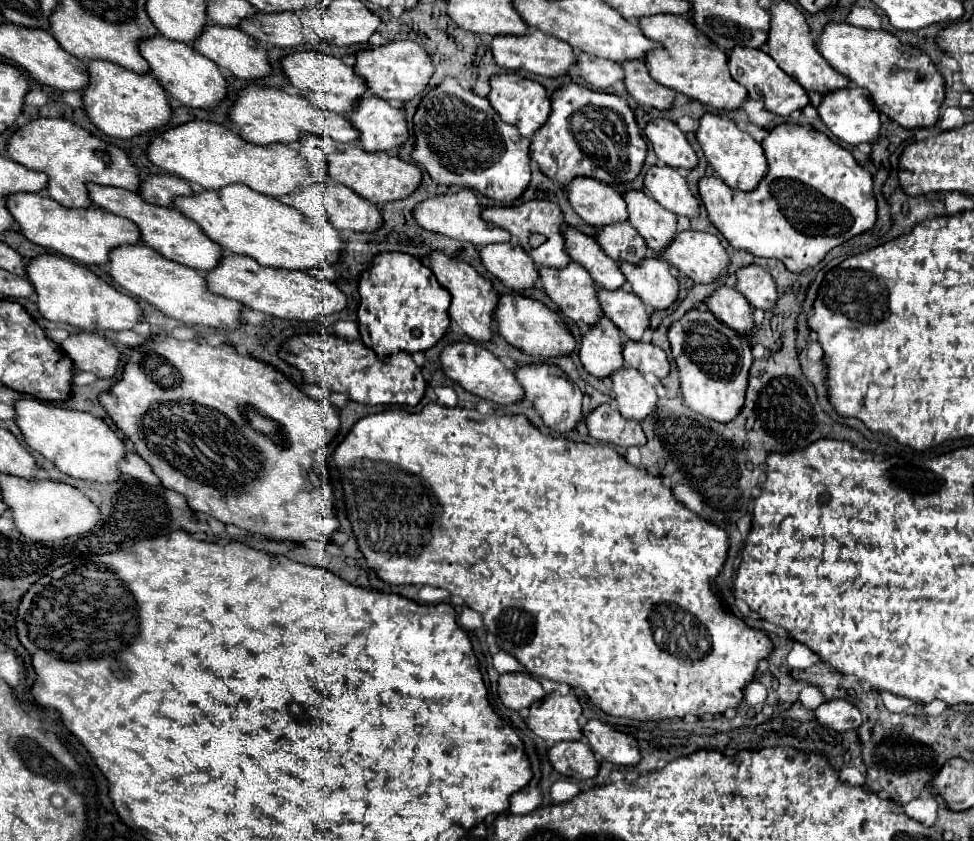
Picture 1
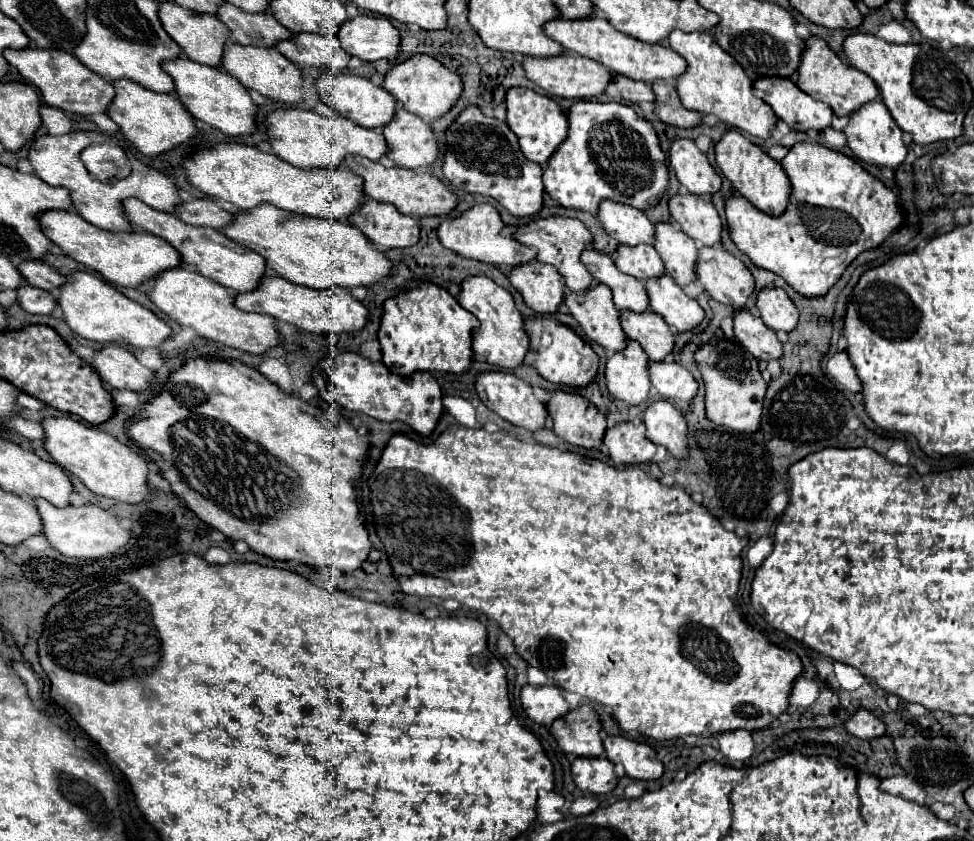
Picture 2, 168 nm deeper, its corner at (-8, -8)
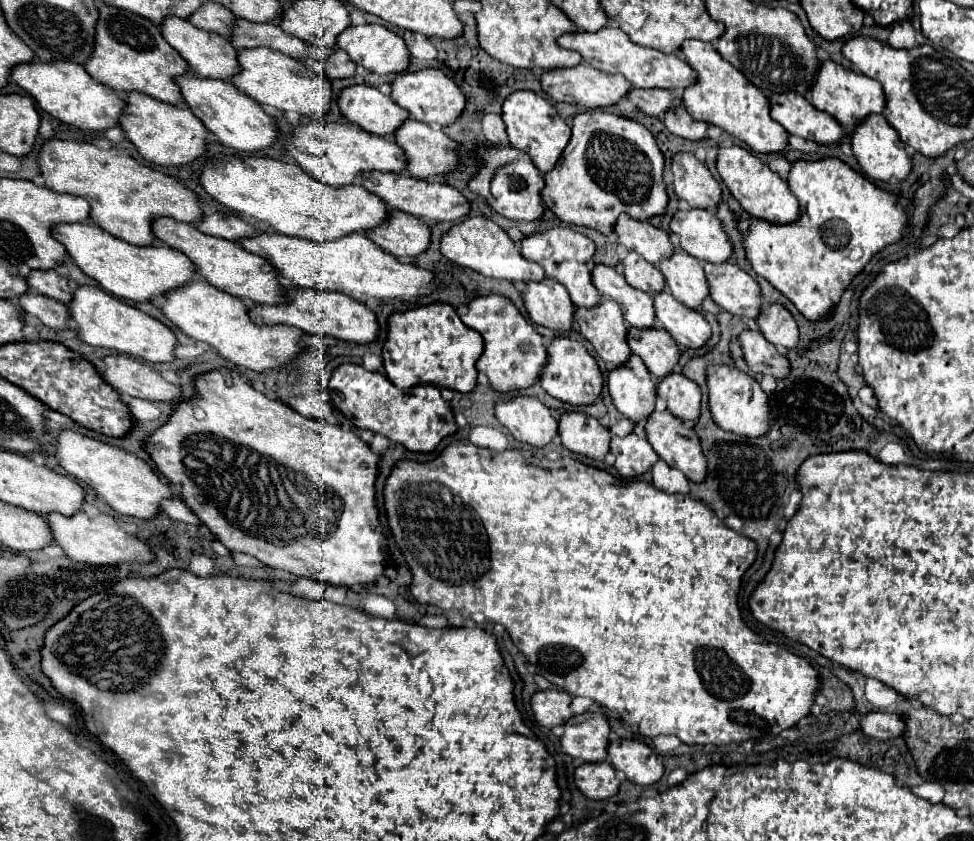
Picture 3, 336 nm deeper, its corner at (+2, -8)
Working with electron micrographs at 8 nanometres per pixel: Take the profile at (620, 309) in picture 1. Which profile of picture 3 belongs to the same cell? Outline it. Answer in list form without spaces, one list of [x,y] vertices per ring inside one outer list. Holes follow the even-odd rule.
[[[629,329],[627,341],[655,377],[669,375],[681,355],[679,345],[663,329]]]

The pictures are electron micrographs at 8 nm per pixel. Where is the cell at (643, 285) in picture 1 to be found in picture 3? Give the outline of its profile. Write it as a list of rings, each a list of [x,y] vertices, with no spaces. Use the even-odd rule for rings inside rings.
[[[667,291],[653,295],[655,317],[659,325],[671,333],[671,337],[685,349],[699,349],[711,337],[711,327],[705,321],[703,313],[697,309],[689,309],[675,301],[675,297]]]

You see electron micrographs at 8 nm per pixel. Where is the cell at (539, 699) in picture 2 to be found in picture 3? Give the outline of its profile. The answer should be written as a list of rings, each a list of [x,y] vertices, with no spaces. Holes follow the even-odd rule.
[[[559,689],[535,691],[531,697],[531,711],[539,725],[555,727],[555,725],[563,725],[573,715],[569,703],[571,699],[567,697],[565,691]]]

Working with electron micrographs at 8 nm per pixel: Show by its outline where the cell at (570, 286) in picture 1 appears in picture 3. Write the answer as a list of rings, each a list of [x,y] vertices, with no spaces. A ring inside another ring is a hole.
[[[603,299],[599,305],[589,309],[577,309],[575,319],[581,335],[595,347],[605,363],[617,367],[627,361],[631,353],[625,337],[627,325],[613,299]]]

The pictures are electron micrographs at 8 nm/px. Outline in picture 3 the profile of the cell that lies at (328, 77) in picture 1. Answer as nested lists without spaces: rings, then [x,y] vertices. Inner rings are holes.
[[[351,85],[341,89],[337,105],[345,119],[375,135],[393,135],[397,127],[409,117],[389,95],[383,95],[377,87]]]

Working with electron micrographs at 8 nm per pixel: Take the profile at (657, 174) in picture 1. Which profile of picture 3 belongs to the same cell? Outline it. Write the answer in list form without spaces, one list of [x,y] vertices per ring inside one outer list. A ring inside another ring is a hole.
[[[679,209],[671,219],[671,231],[679,235],[681,249],[693,257],[711,263],[723,263],[731,257],[729,237],[709,209]]]

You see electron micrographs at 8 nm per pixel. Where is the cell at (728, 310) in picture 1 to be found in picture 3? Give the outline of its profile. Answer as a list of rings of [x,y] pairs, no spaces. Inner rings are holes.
[[[745,329],[739,337],[743,359],[753,373],[769,373],[773,377],[785,377],[789,373],[789,361],[777,351],[777,347],[765,341],[761,331]]]

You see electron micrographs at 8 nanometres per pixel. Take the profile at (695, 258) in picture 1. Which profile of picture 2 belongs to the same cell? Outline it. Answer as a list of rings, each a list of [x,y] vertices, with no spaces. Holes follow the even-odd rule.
[[[701,247],[699,249],[699,259],[697,259],[697,281],[701,281],[705,285],[705,289],[709,291],[709,295],[725,305],[731,305],[735,311],[743,311],[747,309],[747,299],[753,295],[755,291],[755,279],[751,275],[751,271],[747,269],[747,265],[733,257],[731,253],[727,253],[723,247]]]

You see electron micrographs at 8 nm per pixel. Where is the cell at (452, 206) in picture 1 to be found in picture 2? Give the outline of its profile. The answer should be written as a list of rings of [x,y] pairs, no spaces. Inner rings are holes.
[[[483,203],[483,205],[475,205],[473,209],[465,211],[457,219],[445,219],[439,225],[437,233],[439,233],[439,241],[447,249],[453,249],[457,255],[467,257],[467,259],[475,259],[475,261],[489,263],[489,265],[505,265],[505,267],[517,267],[517,265],[531,263],[535,259],[535,249],[521,245],[511,235],[503,237],[503,227],[505,227],[505,223],[503,223],[499,211],[495,207]]]

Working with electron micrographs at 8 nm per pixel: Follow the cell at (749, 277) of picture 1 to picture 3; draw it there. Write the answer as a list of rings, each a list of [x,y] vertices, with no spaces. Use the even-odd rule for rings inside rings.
[[[771,303],[769,307],[763,307],[757,317],[757,325],[769,343],[781,345],[785,349],[797,345],[799,339],[797,323],[781,303]]]

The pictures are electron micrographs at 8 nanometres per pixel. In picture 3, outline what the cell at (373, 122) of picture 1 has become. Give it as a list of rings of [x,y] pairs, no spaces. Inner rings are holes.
[[[407,119],[393,135],[393,141],[405,151],[407,155],[407,167],[405,171],[411,177],[417,179],[439,179],[443,173],[451,171],[457,167],[457,143],[453,139],[449,139],[443,131],[437,131],[433,127],[429,127],[427,123],[415,121],[415,119]]]

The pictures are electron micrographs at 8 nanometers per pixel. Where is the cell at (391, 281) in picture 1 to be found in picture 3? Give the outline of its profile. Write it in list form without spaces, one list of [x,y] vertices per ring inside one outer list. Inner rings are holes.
[[[435,301],[427,307],[391,313],[387,319],[387,341],[383,343],[385,375],[399,387],[409,389],[417,383],[431,383],[463,393],[477,385],[475,361],[481,355],[483,341],[477,331],[467,327],[455,307]]]

